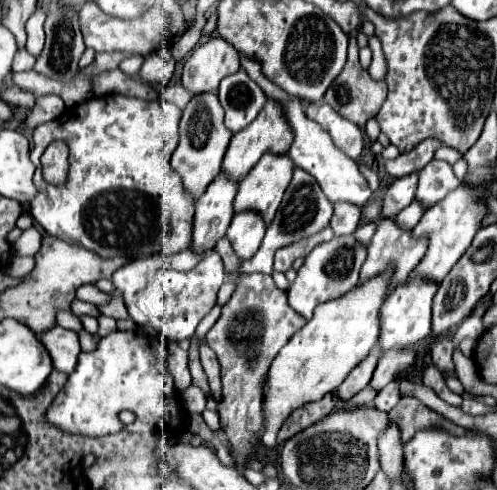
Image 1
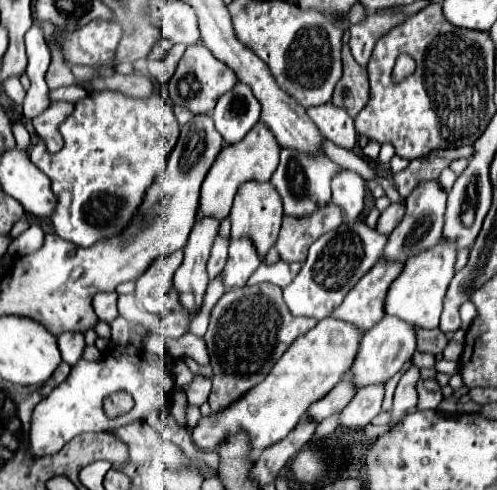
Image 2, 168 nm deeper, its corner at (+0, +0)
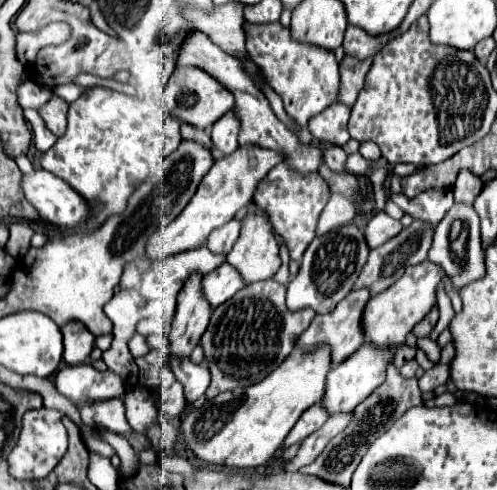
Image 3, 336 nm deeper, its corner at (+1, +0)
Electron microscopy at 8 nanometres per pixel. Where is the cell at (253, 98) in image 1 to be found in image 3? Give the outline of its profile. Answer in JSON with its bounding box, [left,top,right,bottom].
[212,109,240,155]

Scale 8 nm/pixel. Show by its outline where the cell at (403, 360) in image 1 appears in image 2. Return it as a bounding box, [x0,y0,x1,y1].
[341,385,385,427]

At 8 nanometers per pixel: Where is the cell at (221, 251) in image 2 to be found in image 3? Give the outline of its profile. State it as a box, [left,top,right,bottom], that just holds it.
[206,219,242,255]

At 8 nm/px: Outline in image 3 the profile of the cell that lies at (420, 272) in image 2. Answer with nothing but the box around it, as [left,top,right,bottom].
[362,261,440,347]

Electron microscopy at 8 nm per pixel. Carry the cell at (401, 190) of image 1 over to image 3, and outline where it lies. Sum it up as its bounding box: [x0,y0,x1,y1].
[364,211,402,249]

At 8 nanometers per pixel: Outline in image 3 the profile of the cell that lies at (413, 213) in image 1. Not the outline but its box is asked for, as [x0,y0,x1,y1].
[288,225,370,313]

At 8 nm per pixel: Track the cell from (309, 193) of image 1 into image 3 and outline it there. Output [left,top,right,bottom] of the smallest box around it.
[178,31,322,171]

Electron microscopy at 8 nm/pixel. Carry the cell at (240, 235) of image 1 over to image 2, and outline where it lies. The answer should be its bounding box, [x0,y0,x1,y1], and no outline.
[223,237,261,289]

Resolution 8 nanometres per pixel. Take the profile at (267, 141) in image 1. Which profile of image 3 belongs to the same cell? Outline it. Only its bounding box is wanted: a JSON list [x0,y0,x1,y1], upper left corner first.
[144,145,284,263]

